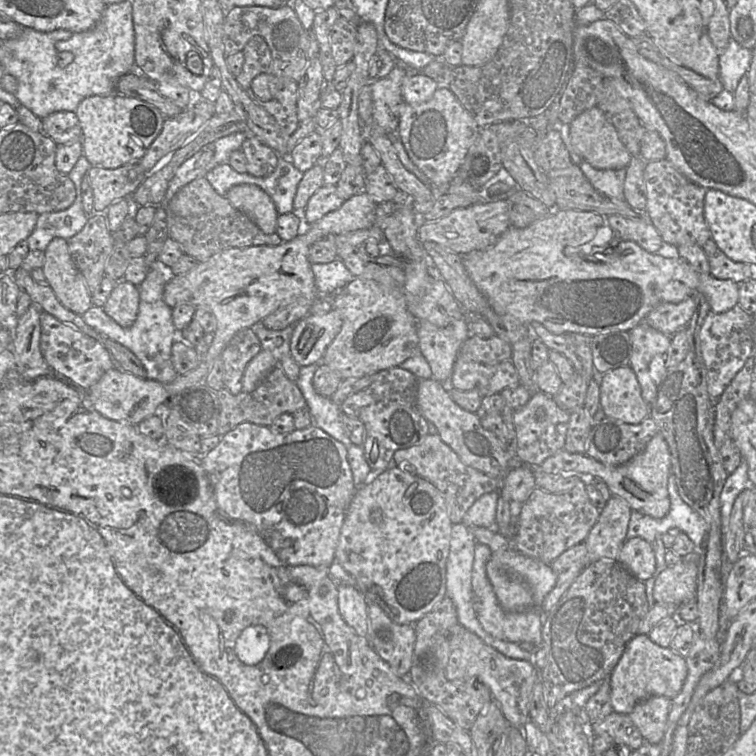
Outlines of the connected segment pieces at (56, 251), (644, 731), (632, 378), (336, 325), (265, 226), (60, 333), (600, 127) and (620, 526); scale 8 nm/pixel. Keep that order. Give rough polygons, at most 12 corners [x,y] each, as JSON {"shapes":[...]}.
{"shapes":[[[54,238],[41,270],[64,307],[82,315],[91,293],[67,239]],[[667,697],[638,702],[628,714],[646,745],[663,739]],[[630,367],[598,380],[605,417],[639,424],[650,416]],[[334,310],[309,313],[292,326],[290,353],[301,367],[318,364],[340,332]],[[255,185],[235,186],[230,204],[264,233],[276,232],[279,214]],[[40,315],[40,350],[84,391],[113,367],[94,338]],[[597,106],[568,135],[595,168],[625,170],[634,157]],[[614,496],[585,541],[593,562],[617,561],[632,511]]]}

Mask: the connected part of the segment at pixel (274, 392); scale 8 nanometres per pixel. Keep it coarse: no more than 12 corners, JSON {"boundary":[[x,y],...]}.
{"boundary":[[279,366],[255,390],[217,391],[217,434],[306,408]]}

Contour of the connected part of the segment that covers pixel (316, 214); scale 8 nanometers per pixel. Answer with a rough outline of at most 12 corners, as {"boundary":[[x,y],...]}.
{"boundary":[[335,185],[309,197],[305,220],[313,224],[350,197]]}

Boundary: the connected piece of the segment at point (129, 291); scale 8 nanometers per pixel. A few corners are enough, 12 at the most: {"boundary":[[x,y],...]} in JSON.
{"boundary":[[116,283],[103,309],[121,327],[137,317],[138,286]]}

